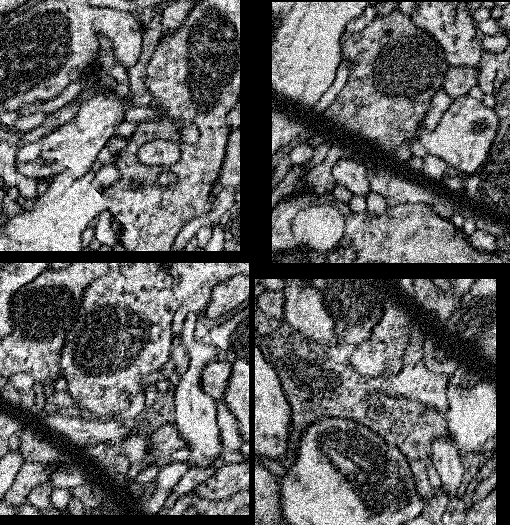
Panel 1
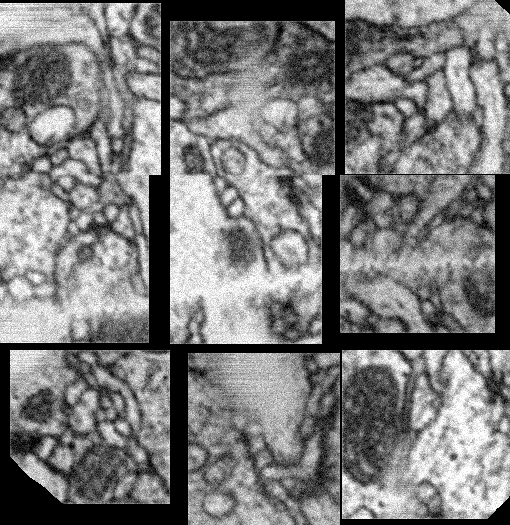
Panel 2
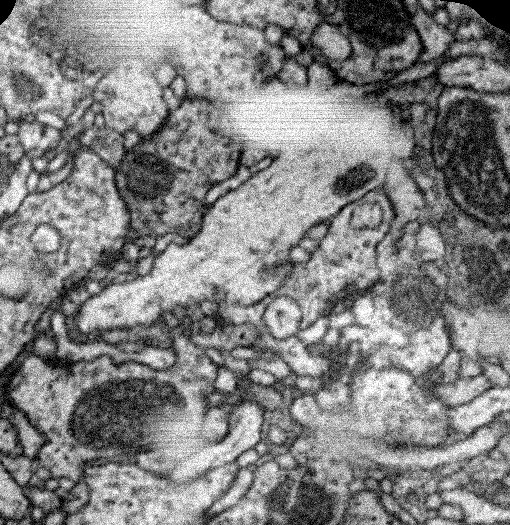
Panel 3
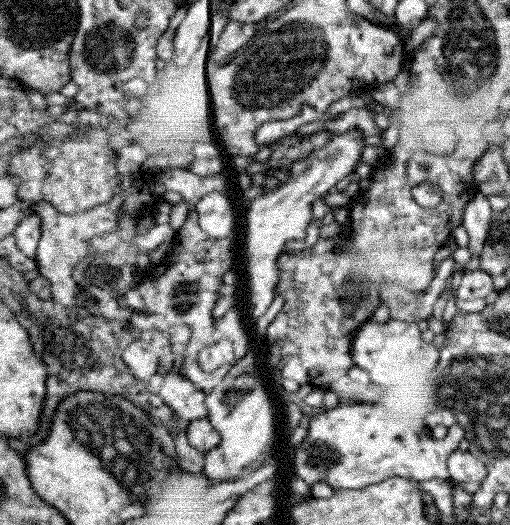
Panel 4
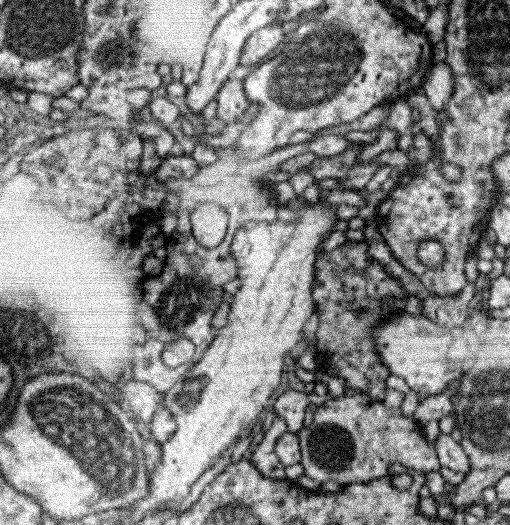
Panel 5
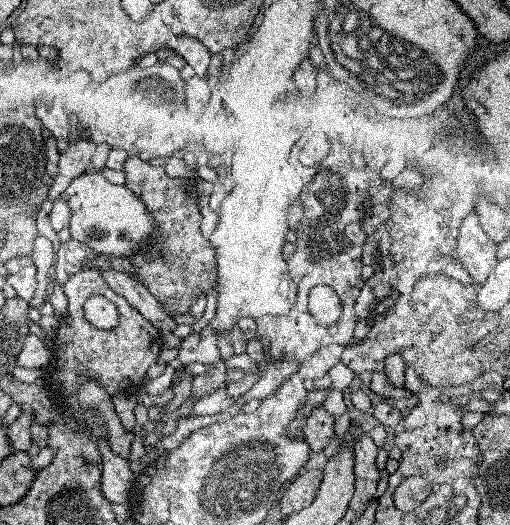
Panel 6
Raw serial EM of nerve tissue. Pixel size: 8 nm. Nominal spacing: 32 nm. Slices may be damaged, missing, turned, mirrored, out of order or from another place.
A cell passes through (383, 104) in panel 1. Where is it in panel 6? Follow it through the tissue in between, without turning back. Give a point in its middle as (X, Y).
(179, 265)

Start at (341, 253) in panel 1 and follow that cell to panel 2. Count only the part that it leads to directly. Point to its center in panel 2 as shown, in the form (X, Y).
(14, 119)

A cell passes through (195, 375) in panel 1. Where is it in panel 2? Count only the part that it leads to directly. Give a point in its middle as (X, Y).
(384, 298)

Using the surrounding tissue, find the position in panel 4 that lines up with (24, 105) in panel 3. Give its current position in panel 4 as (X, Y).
(500, 307)

